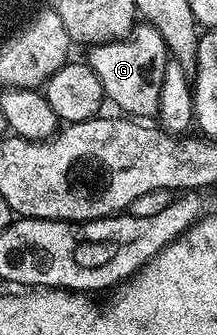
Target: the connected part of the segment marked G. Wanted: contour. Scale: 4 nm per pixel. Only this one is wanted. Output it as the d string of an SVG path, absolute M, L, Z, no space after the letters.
M136 23L135 29L121 40L98 43L85 56L93 74L101 78L104 97L116 104L120 113L131 118L155 118L159 115L162 76L169 59L169 49L162 34L151 24Z

